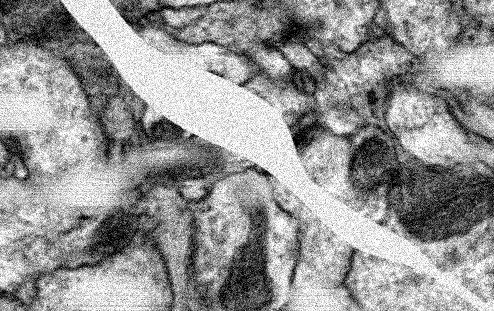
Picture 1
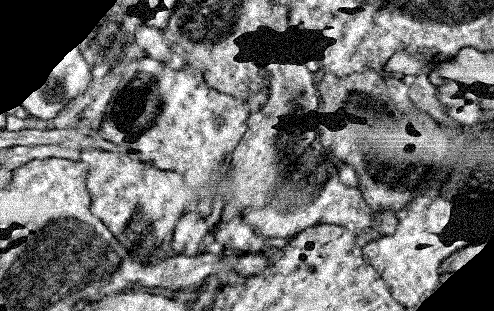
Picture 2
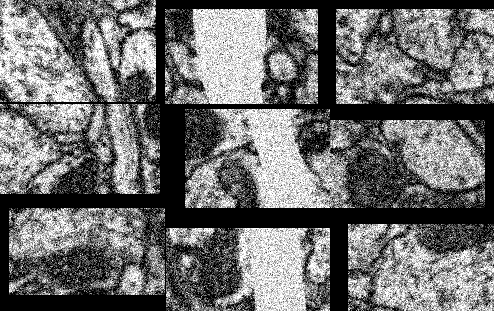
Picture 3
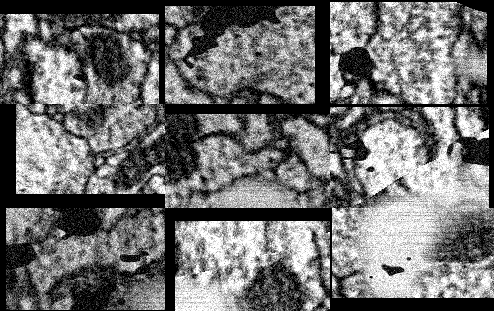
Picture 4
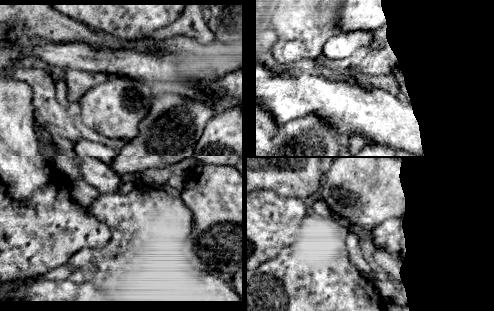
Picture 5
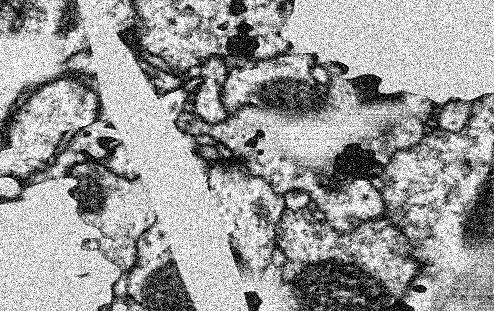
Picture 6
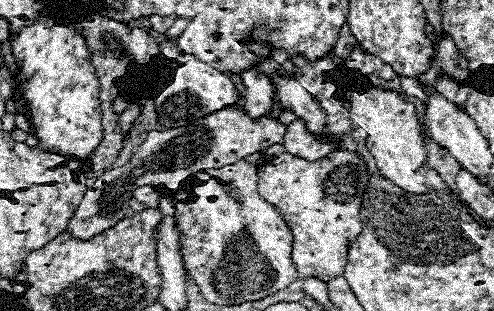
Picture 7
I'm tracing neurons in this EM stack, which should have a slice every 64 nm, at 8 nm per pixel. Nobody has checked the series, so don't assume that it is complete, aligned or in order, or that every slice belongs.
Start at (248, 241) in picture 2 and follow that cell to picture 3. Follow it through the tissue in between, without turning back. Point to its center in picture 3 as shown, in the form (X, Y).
(191, 67)

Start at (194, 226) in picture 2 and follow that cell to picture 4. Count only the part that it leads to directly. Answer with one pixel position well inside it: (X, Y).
(293, 173)

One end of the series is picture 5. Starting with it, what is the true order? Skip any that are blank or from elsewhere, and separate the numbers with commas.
5, 3, 1, 7, 4, 6, 2

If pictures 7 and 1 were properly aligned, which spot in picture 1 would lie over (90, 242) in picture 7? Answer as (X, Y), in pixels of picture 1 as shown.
(97, 267)

